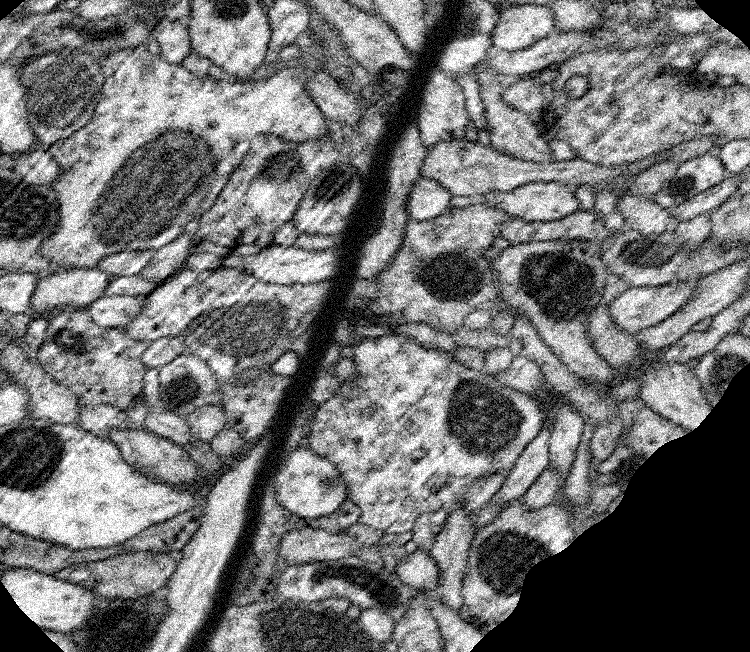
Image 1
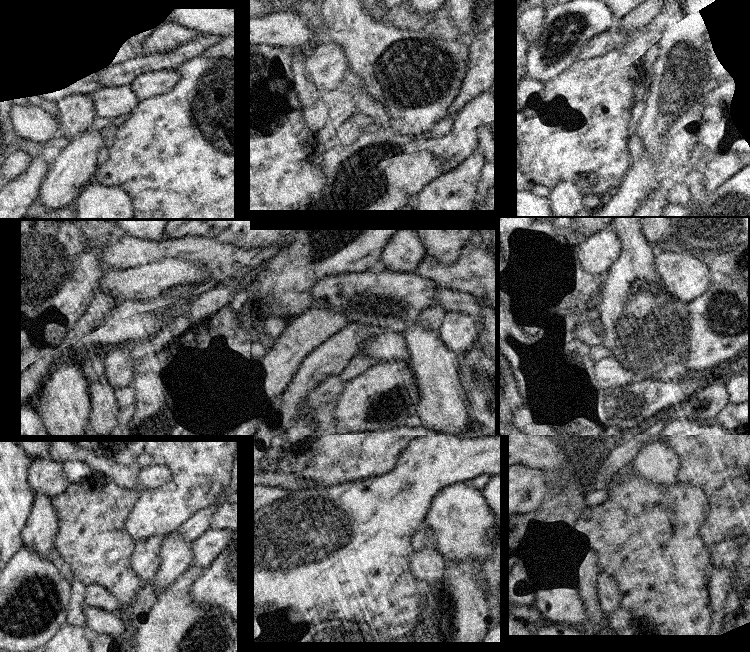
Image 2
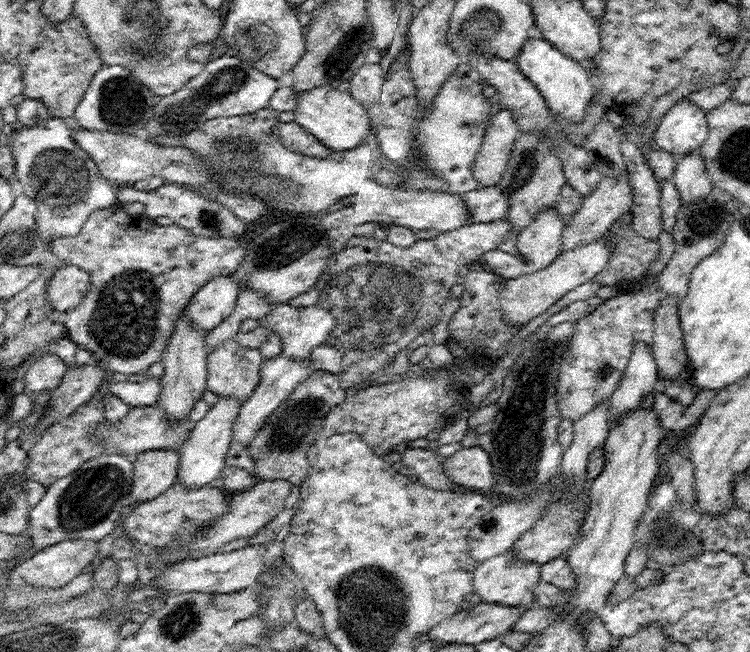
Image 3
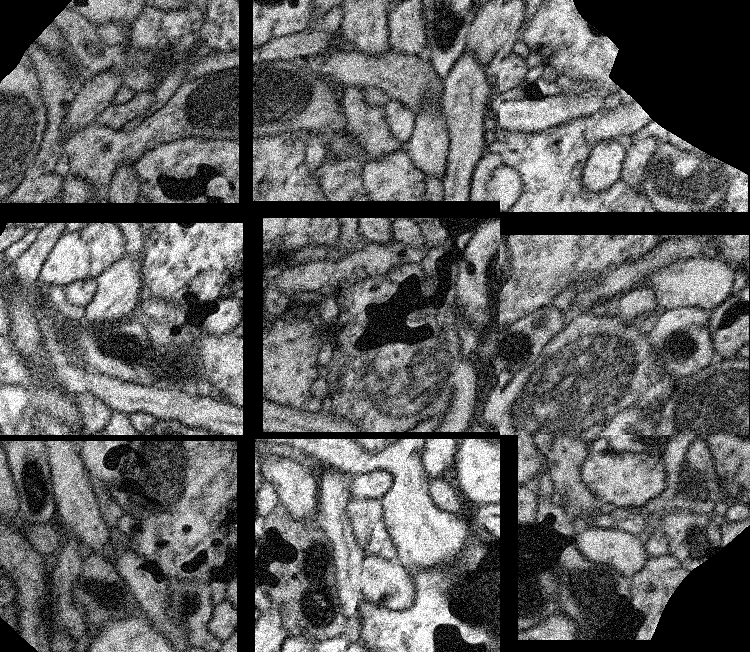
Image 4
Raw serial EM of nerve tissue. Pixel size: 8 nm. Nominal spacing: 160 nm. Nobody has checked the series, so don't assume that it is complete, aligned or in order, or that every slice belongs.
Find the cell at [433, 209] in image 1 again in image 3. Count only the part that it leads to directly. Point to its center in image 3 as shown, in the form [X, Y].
[202, 457]

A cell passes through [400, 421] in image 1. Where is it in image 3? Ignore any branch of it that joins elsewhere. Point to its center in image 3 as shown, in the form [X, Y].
[384, 559]

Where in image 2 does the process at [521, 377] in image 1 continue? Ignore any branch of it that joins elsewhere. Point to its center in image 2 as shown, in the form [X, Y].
[326, 66]

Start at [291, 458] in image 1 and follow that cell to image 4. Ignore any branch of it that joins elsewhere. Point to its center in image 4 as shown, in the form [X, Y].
[84, 254]

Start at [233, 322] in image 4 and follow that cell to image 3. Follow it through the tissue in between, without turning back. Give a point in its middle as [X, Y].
[470, 467]

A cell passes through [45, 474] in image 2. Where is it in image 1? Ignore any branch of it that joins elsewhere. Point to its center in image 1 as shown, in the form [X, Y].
[98, 420]

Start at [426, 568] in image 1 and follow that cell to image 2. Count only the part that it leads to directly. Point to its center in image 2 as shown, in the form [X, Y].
[77, 112]

